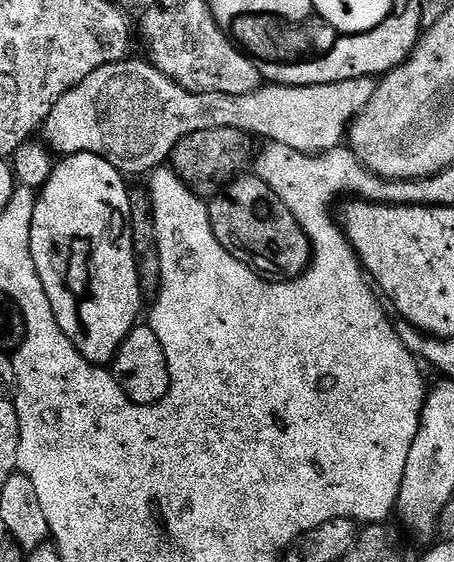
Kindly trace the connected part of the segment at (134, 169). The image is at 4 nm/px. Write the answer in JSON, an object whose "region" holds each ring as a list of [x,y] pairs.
{"region":[[[128,57],[122,63],[110,63],[89,73],[81,85],[65,93],[65,97],[53,105],[53,113],[49,113],[43,122],[41,139],[56,156],[93,153],[109,161],[109,165],[123,172],[124,176],[146,176],[170,160],[177,141],[201,129],[241,129],[252,137],[260,135],[267,143],[289,145],[289,149],[297,149],[297,153],[320,155],[344,142],[351,123],[363,112],[365,105],[373,101],[377,86],[372,77],[357,77],[349,81],[308,87],[260,85],[253,93],[244,95],[198,95],[179,87],[172,79],[166,79],[150,62],[135,58]]]}

